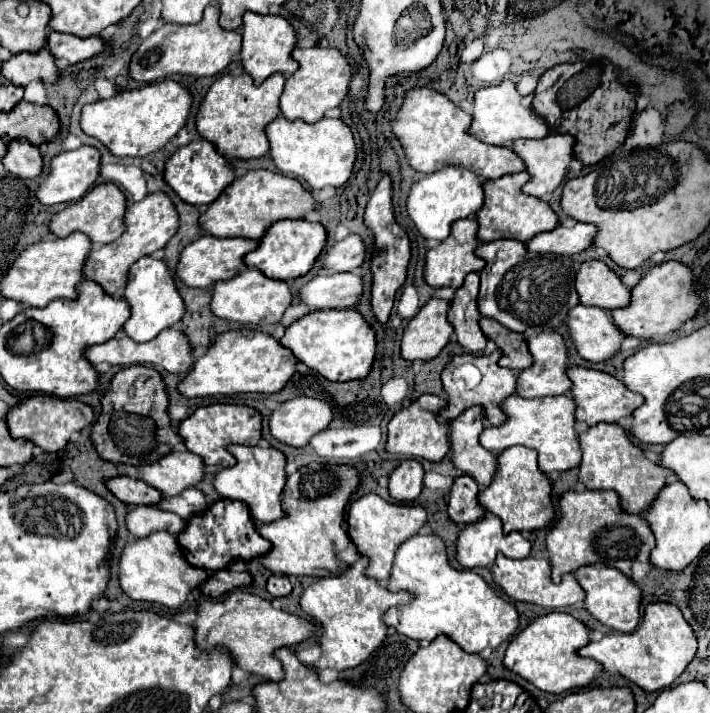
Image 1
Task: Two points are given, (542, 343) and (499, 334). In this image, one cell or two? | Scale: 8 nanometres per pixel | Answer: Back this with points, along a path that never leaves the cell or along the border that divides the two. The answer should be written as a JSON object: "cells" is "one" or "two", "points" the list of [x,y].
{"cells":"two","points":[[518,371],[526,370],[530,368],[530,365],[534,364],[534,358],[533,355],[530,355],[526,337]]}

